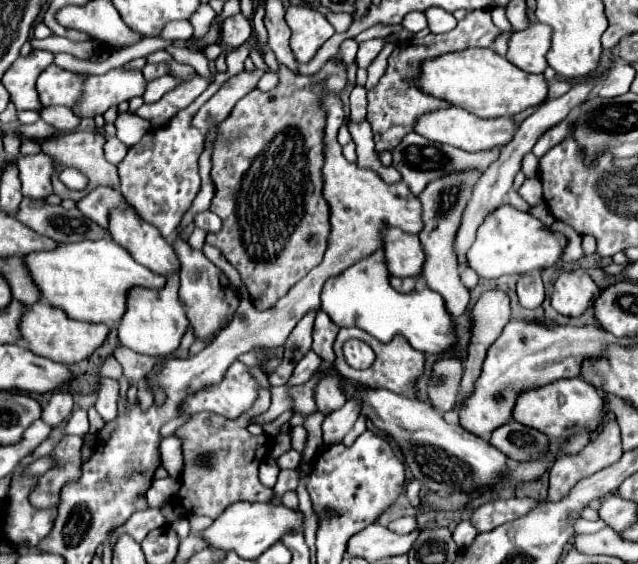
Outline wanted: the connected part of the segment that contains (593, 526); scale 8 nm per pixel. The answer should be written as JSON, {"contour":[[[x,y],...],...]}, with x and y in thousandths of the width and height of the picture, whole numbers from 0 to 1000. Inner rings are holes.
{"contour":[[[906,920],[906,931],[900,931],[903,945],[912,945],[912,949],[922,949],[922,945],[937,945],[940,938],[947,938],[950,927],[944,920],[937,924],[918,924],[918,920]]]}

